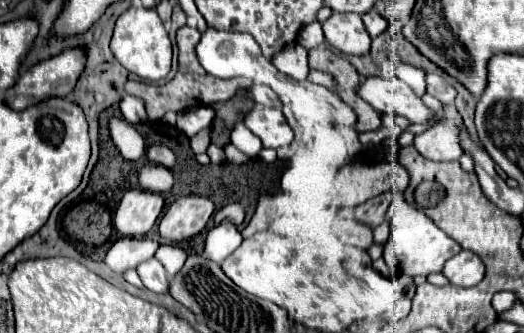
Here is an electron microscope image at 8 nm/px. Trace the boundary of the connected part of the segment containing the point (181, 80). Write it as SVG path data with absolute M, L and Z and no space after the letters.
M183 25L177 31L177 47L179 47L179 73L173 77L173 81L165 85L149 85L145 81L129 81L125 85L125 91L129 95L141 97L147 103L147 117L149 121L159 121L167 111L181 111L193 105L213 105L219 101L229 101L239 89L249 89L253 81L249 79L217 79L209 75L195 57L195 41L199 41L199 31L195 27Z

